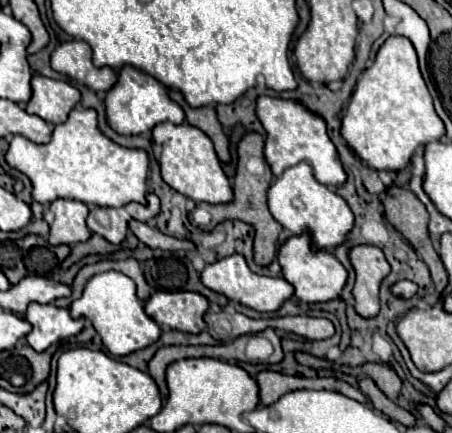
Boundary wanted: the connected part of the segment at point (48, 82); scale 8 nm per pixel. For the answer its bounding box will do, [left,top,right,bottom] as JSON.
[26,74,80,124]

